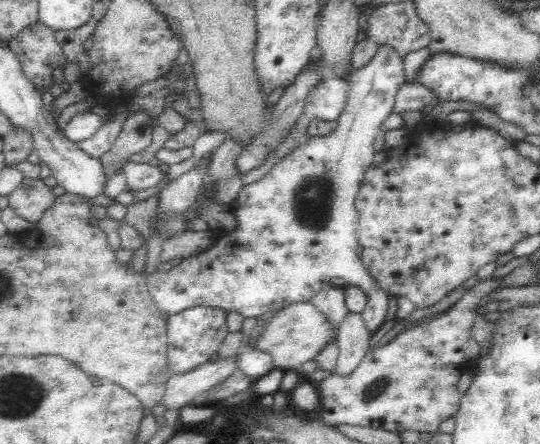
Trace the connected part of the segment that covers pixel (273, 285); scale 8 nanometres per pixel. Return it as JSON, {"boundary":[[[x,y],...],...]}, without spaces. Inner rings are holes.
{"boundary":[[[379,43],[375,55],[361,69],[353,70],[347,80],[349,91],[346,106],[337,119],[337,127],[326,136],[306,138],[262,179],[245,185],[239,191],[233,203],[236,229],[215,231],[211,247],[182,258],[168,271],[157,271],[146,277],[149,294],[165,318],[191,307],[219,308],[227,313],[239,313],[244,319],[256,318],[265,312],[291,307],[295,303],[313,303],[313,297],[325,284],[329,284],[331,279],[342,277],[346,285],[357,287],[367,295],[367,304],[362,314],[367,329],[375,331],[383,323],[389,295],[381,290],[368,272],[367,265],[357,255],[360,243],[355,199],[373,164],[376,153],[373,143],[382,133],[381,125],[393,109],[395,93],[407,82],[403,58],[394,47]]]}

